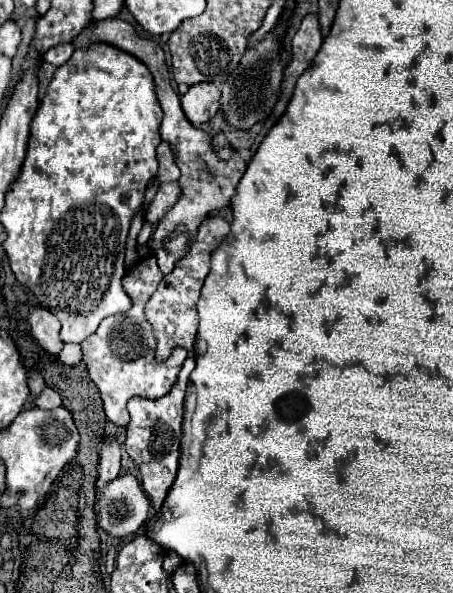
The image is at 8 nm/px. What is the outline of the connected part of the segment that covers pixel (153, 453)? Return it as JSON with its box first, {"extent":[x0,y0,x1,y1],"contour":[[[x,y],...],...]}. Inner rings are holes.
{"extent":[126,355,194,509],"contour":[[[190,355],[178,375],[178,381],[174,383],[172,391],[164,395],[162,399],[148,401],[142,397],[134,397],[128,403],[130,411],[130,423],[128,423],[128,437],[126,437],[126,451],[138,465],[140,477],[142,477],[142,489],[150,497],[154,509],[160,509],[168,489],[172,487],[176,479],[178,469],[178,457],[180,457],[180,437],[182,437],[182,417],[184,417],[184,393],[188,385],[188,377],[194,371],[194,357]]]}

